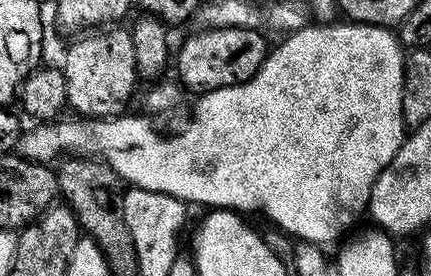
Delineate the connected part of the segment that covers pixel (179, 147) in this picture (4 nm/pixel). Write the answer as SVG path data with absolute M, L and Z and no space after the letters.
M348 20L342 21L342 26L337 26L338 24L307 24L301 30L294 30L292 32L286 33L285 38L277 47L270 49L265 56L265 62L260 68L255 72L253 78L247 79L245 82L240 82L234 86L221 86L217 90L207 90L200 95L201 98L197 102L197 107L193 110L193 119L182 128L178 134L160 134L151 123L145 118L125 118L126 116L117 116L112 120L77 120L81 122L65 122L66 120L57 120L52 124L33 124L33 127L26 129L22 133L19 139L19 154L22 158L30 158L33 162L44 162L46 164L52 163L52 158L60 159L62 156L69 156L76 152L81 156L99 156L100 161L108 164L110 168L114 170L117 174L118 179L122 183L128 184L130 187L137 187L140 190L150 190L151 192L166 193L167 196L177 197L179 201L186 204L192 204L192 202L198 202L199 205L205 206L204 208L224 208L226 210L232 210L234 212L246 212L245 210L262 210L267 217L270 218L272 225L278 230L286 232L288 235L292 236L294 239L300 240L302 242L312 242L316 244L324 244L323 242L333 242L357 217L364 215L366 213L366 206L369 200L369 193L372 190L372 185L375 184L376 178L381 172L383 172L386 164L392 159L397 152L401 143L407 137L407 127L405 124L405 119L401 116L401 94L405 90L405 64L407 61L406 51L403 49L398 35L394 33L392 29L383 26L363 26L360 24L354 24Z

